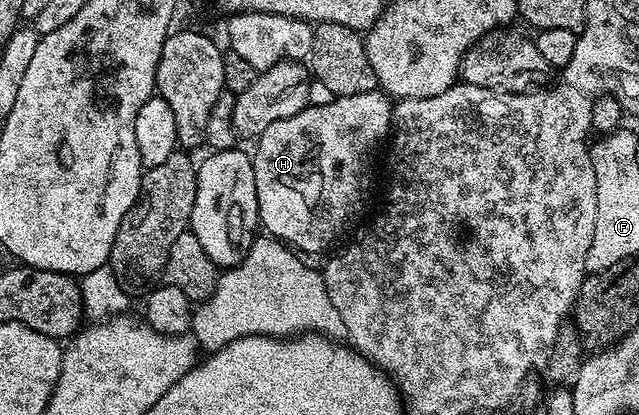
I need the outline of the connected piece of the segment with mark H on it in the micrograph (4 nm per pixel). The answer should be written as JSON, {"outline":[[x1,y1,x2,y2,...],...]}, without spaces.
{"outline":[[378,90,364,92,360,96,334,97,330,103,309,105,296,112,296,116,268,124,268,128,256,139,258,151,252,154,258,217,265,233,277,238,279,242,289,244,298,252,324,249,345,228,350,213,357,208,358,197,362,194,362,178,358,173,366,157,385,138,387,141,391,130,392,102]]}

